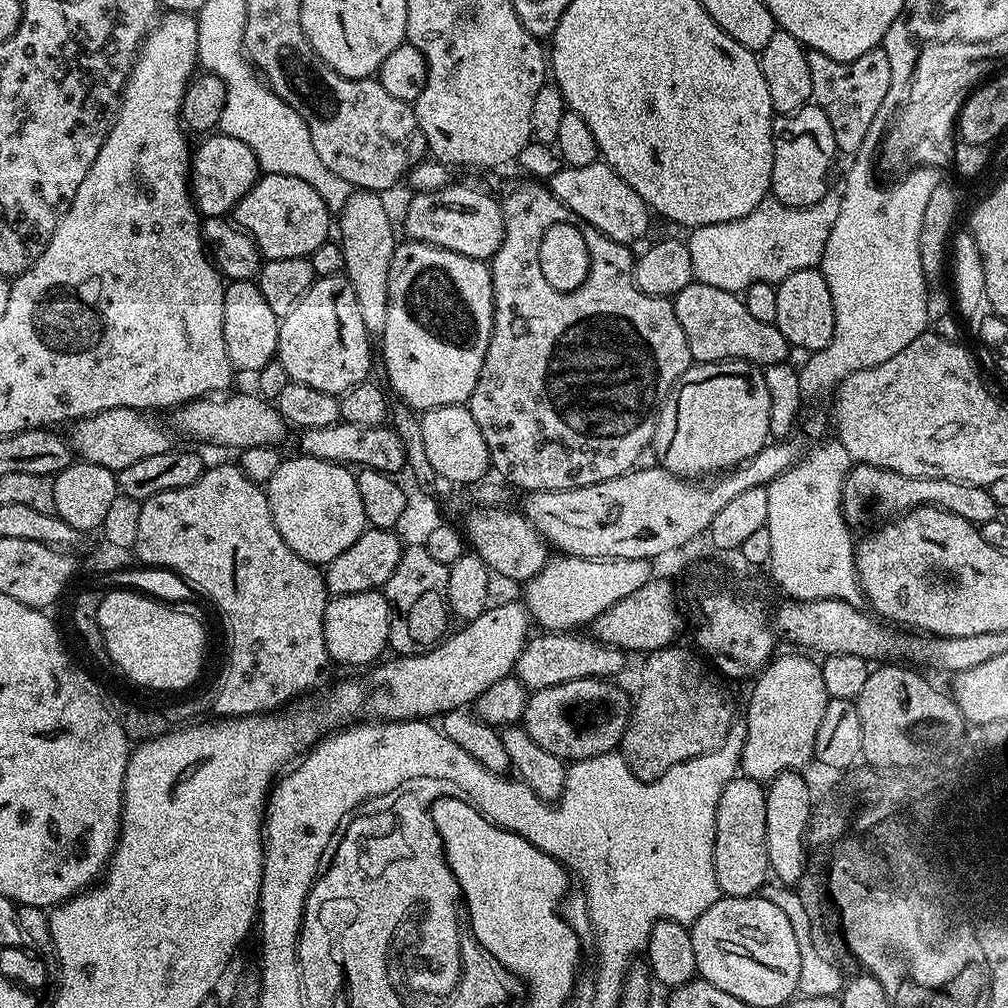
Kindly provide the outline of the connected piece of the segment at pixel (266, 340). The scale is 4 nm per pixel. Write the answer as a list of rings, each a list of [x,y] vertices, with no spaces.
[[[233,280],[224,289],[224,337],[233,369],[259,373],[276,356],[280,337],[281,317],[270,310],[262,298],[259,283],[251,280]]]

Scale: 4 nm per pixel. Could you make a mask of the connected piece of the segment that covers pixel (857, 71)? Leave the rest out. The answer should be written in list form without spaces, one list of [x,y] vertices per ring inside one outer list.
[[[883,47],[872,48],[854,62],[838,62],[826,58],[821,52],[808,52],[812,100],[830,118],[830,130],[834,130],[837,153],[845,152],[848,158],[855,157],[856,151],[866,142],[870,126],[886,102],[886,90],[890,90],[890,58],[886,58]]]

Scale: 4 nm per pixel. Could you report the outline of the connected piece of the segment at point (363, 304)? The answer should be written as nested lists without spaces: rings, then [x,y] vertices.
[[[353,191],[346,206],[338,212],[338,243],[344,255],[343,275],[350,282],[358,298],[358,310],[362,310],[362,323],[369,337],[383,337],[386,330],[386,306],[388,305],[388,283],[390,282],[390,262],[398,243],[392,220],[384,209],[384,204],[375,192]]]

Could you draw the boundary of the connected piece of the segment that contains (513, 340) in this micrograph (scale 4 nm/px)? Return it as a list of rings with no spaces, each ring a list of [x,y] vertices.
[[[540,182],[531,183],[518,185],[502,200],[504,237],[502,246],[498,246],[490,261],[494,290],[494,326],[490,334],[490,346],[482,362],[482,374],[466,405],[470,414],[474,414],[474,422],[478,422],[478,430],[482,430],[482,438],[486,438],[494,472],[497,472],[506,483],[513,484],[516,488],[524,488],[525,493],[581,488],[606,482],[610,478],[618,478],[623,472],[633,471],[638,464],[636,459],[644,451],[646,453],[649,451],[661,404],[681,374],[694,363],[690,346],[686,342],[686,334],[682,330],[682,322],[678,322],[676,317],[675,303],[667,296],[647,296],[637,286],[632,273],[634,252],[629,245],[619,244],[606,238],[606,234],[602,234],[597,228],[585,227],[582,232],[582,247],[586,253],[586,275],[580,287],[572,292],[559,292],[554,290],[554,286],[550,286],[550,282],[546,282],[546,278],[542,278],[542,266],[538,266],[538,250],[542,246],[542,234],[546,234],[546,230],[555,224],[573,223],[574,217],[571,210],[553,194],[551,187]]]

